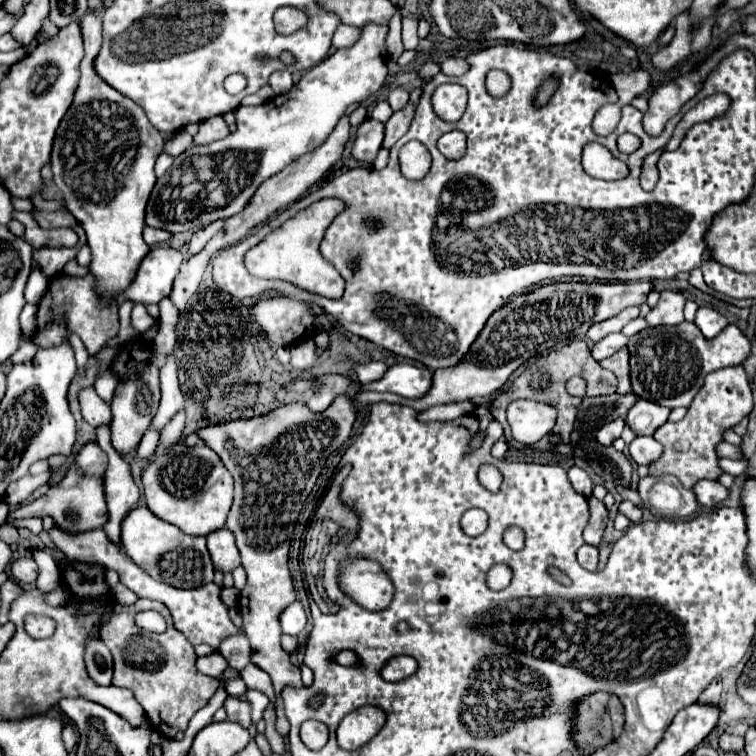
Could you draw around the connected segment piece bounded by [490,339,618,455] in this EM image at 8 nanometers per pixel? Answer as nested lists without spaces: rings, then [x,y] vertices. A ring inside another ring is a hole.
[[[572,339],[568,345],[556,349],[556,351],[550,351],[546,357],[538,359],[534,365],[526,367],[524,373],[514,381],[514,387],[508,389],[508,391],[502,391],[494,403],[492,403],[492,415],[496,417],[496,421],[502,423],[503,429],[509,426],[509,431],[505,433],[504,436],[510,445],[519,448],[519,443],[517,443],[512,435],[510,425],[506,420],[506,407],[514,401],[514,399],[520,399],[520,397],[528,397],[528,399],[534,399],[534,401],[542,401],[542,403],[548,403],[552,407],[556,407],[558,411],[558,419],[556,419],[556,425],[554,425],[554,431],[562,435],[562,445],[553,446],[550,443],[550,435],[543,437],[540,441],[544,443],[544,447],[548,449],[556,449],[558,453],[564,453],[564,455],[572,455],[570,451],[570,433],[572,433],[572,427],[574,427],[574,419],[576,419],[576,413],[578,413],[578,407],[582,403],[582,398],[570,395],[566,391],[566,381],[570,377],[582,377],[587,383],[586,396],[596,397],[598,395],[610,395],[616,392],[617,389],[617,378],[614,377],[612,371],[600,367],[600,363],[592,357],[586,341],[582,339]]]

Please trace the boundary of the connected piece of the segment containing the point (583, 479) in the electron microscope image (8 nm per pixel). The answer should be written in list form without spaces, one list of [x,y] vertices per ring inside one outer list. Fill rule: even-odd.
[[[571,467],[570,471],[568,471],[568,477],[574,483],[576,491],[580,491],[584,497],[592,495],[592,481],[590,481],[590,477],[588,477],[588,473],[584,469]]]

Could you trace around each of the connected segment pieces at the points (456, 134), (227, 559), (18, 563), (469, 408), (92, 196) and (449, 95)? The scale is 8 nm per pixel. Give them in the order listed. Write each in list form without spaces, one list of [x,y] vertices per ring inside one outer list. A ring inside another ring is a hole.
[[[454,130],[442,135],[437,141],[437,147],[446,159],[460,159],[466,153],[466,140],[464,132]]]
[[[228,529],[214,531],[208,537],[208,551],[212,555],[214,569],[220,573],[232,573],[240,567],[240,553],[234,543],[234,535]]]
[[[22,557],[12,563],[12,575],[18,583],[34,583],[38,579],[38,565],[32,557]]]
[[[470,401],[464,403],[450,403],[450,405],[436,405],[428,411],[422,411],[418,415],[420,421],[452,421],[460,415],[470,415],[474,411],[474,405]]]
[[[90,11],[82,17],[80,27],[86,49],[80,65],[82,75],[72,107],[56,131],[50,165],[54,183],[64,195],[66,209],[88,235],[88,247],[92,251],[88,269],[94,277],[100,305],[110,307],[122,299],[136,277],[140,261],[150,251],[142,239],[144,209],[156,181],[154,161],[162,153],[164,137],[152,127],[140,105],[108,87],[96,75],[92,59],[98,55],[102,43],[102,17]]]
[[[444,83],[434,89],[432,109],[444,121],[458,121],[466,109],[466,89],[462,85]]]

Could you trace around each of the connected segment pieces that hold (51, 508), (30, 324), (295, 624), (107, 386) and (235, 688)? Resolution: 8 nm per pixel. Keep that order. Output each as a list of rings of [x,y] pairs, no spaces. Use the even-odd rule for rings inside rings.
[[[88,443],[74,457],[74,465],[78,469],[70,467],[66,471],[66,477],[62,479],[62,483],[58,487],[52,487],[48,493],[44,493],[36,501],[32,501],[28,505],[22,505],[16,511],[8,513],[6,523],[14,523],[16,519],[26,519],[26,517],[52,515],[54,523],[58,527],[68,529],[68,531],[86,531],[86,529],[102,527],[106,523],[106,519],[108,519],[106,499],[104,499],[104,485],[102,485],[102,473],[104,473],[104,469],[108,465],[108,457],[96,443]]]
[[[28,303],[20,315],[20,323],[22,323],[22,335],[26,337],[32,337],[36,333],[36,311],[38,311],[38,305],[32,305]]]
[[[294,601],[282,615],[280,615],[280,623],[282,623],[282,631],[286,635],[294,635],[298,637],[304,627],[306,627],[306,613],[304,607],[300,605],[300,601]]]
[[[108,369],[94,384],[95,391],[108,405],[112,402],[117,383],[116,376]]]
[[[238,677],[238,679],[230,679],[230,681],[226,681],[224,683],[224,689],[226,689],[226,693],[228,695],[242,695],[242,693],[246,693],[248,689],[246,689],[246,685],[244,685],[244,681],[242,681],[242,677]]]

